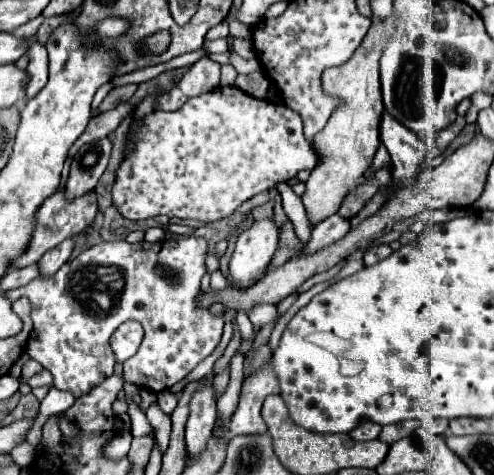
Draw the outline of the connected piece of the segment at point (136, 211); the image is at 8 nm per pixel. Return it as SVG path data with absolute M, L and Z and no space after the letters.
M217 87L209 93L203 93L203 95L197 95L197 97L191 97L181 109L173 111L173 113L165 113L165 111L153 111L149 115L145 115L143 119L133 119L131 121L131 127L133 127L133 133L129 137L129 143L127 143L127 155L125 159L121 161L119 169L115 171L115 183L111 187L111 199L113 199L113 205L117 207L117 211L125 217L125 219L131 219L131 221L139 221L139 219L151 219L151 217L157 217L157 215L167 215L167 217L179 217L179 219L197 219L197 221L203 221L203 223L211 223L211 221L219 221L223 217L229 217L243 201L251 199L253 195L261 193L261 191L267 191L271 187L275 187L277 183L281 181L289 181L293 179L299 171L307 169L307 171L313 171L319 163L319 153L315 151L311 139L307 139L303 135L303 119L299 115L295 115L295 111L291 111L287 105L283 103L271 103L271 101L265 101L265 99L255 99L251 95L247 95L245 91L241 91L239 87Z

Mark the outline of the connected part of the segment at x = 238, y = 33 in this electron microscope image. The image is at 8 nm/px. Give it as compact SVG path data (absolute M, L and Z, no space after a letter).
M227 17L227 21L229 21L229 29L231 29L231 35L233 35L233 37L251 39L251 33L253 33L253 29L251 29L249 25L243 25L243 23L235 21L233 17Z

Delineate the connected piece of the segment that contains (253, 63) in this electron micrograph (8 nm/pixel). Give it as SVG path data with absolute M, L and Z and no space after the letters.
M227 37L228 49L230 52L230 63L235 67L238 73L251 73L260 69L260 63L257 58L244 59L233 49L233 37Z

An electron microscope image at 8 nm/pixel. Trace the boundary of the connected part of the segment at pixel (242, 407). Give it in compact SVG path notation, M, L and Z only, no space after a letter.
M267 363L259 375L251 375L243 387L239 405L231 417L229 431L231 435L263 435L267 431L263 417L261 417L261 405L267 395L273 395L279 391L279 381L275 377L275 371L271 363Z

